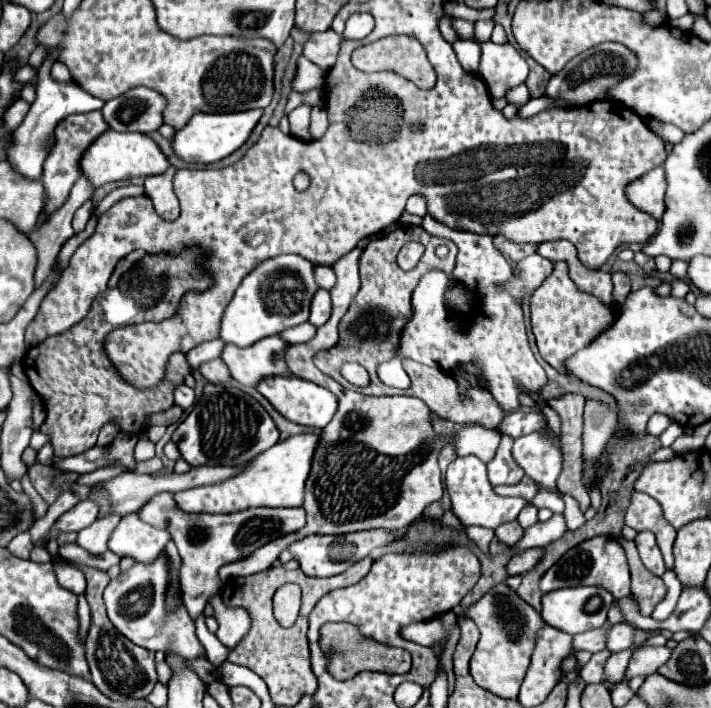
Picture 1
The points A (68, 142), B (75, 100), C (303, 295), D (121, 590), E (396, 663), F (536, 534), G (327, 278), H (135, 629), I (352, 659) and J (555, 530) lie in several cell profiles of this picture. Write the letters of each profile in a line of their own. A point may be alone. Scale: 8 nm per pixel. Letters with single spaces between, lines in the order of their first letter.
A
B
C
D H
E I
F J
G

